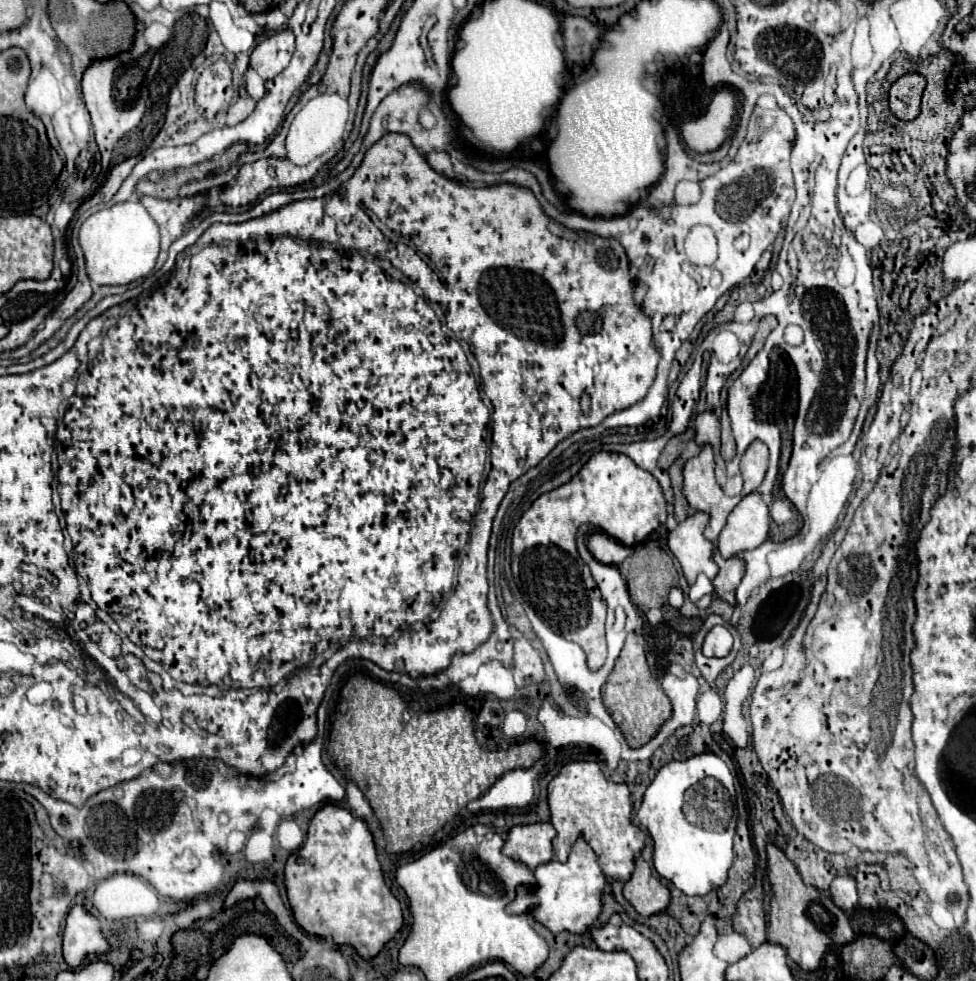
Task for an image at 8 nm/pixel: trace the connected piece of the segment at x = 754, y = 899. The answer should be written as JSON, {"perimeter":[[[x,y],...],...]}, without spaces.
{"perimeter":[[[758,883],[738,903],[734,915],[734,931],[746,935],[750,947],[760,947],[766,941],[766,913],[764,913],[764,891]]]}

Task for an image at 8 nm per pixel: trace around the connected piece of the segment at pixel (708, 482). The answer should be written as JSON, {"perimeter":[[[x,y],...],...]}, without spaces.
{"perimeter":[[[704,445],[702,451],[684,465],[684,495],[690,507],[710,515],[710,521],[704,529],[704,537],[710,541],[718,539],[726,525],[726,517],[742,499],[742,495],[726,497],[726,493],[716,483],[712,447],[708,445]]]}

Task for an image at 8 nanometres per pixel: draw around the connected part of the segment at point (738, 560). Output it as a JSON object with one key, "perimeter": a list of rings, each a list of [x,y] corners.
{"perimeter":[[[714,551],[716,565],[720,567],[718,575],[714,577],[714,587],[716,587],[716,595],[724,601],[728,601],[730,605],[736,605],[736,589],[744,577],[746,571],[746,561],[742,557],[730,557],[724,559],[718,551]]]}

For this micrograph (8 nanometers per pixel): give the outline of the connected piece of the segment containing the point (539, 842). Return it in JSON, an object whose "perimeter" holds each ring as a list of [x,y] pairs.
{"perimeter":[[[552,823],[516,825],[508,831],[502,851],[504,855],[512,855],[512,859],[520,859],[530,869],[536,869],[538,865],[554,859],[554,837],[556,829],[552,827]]]}

